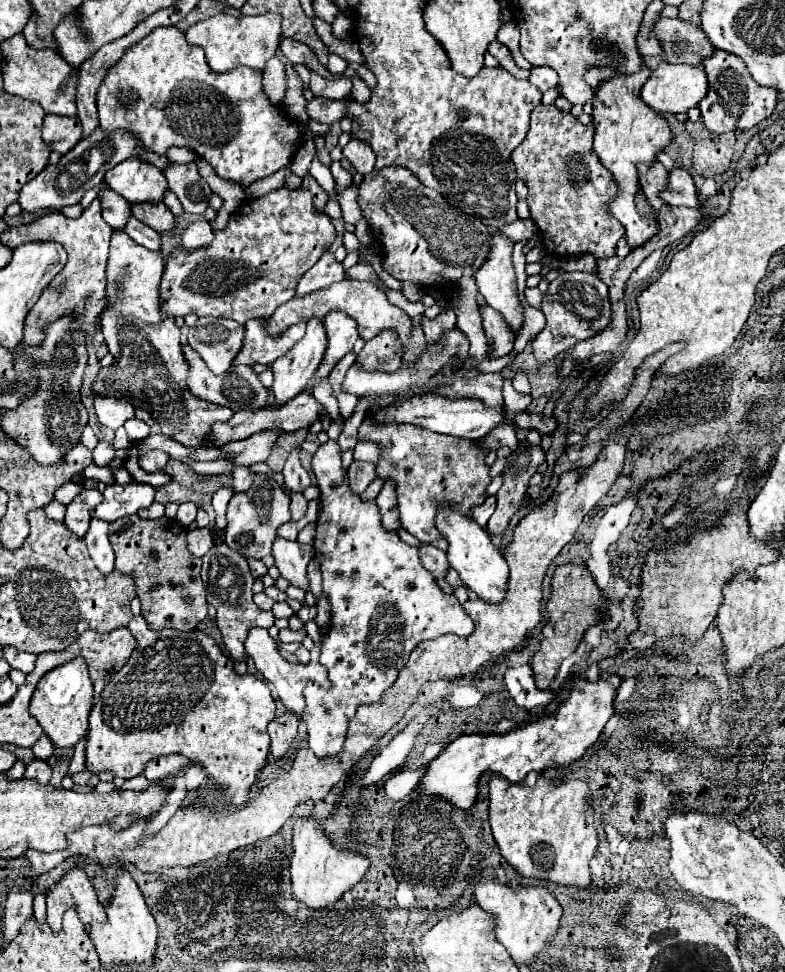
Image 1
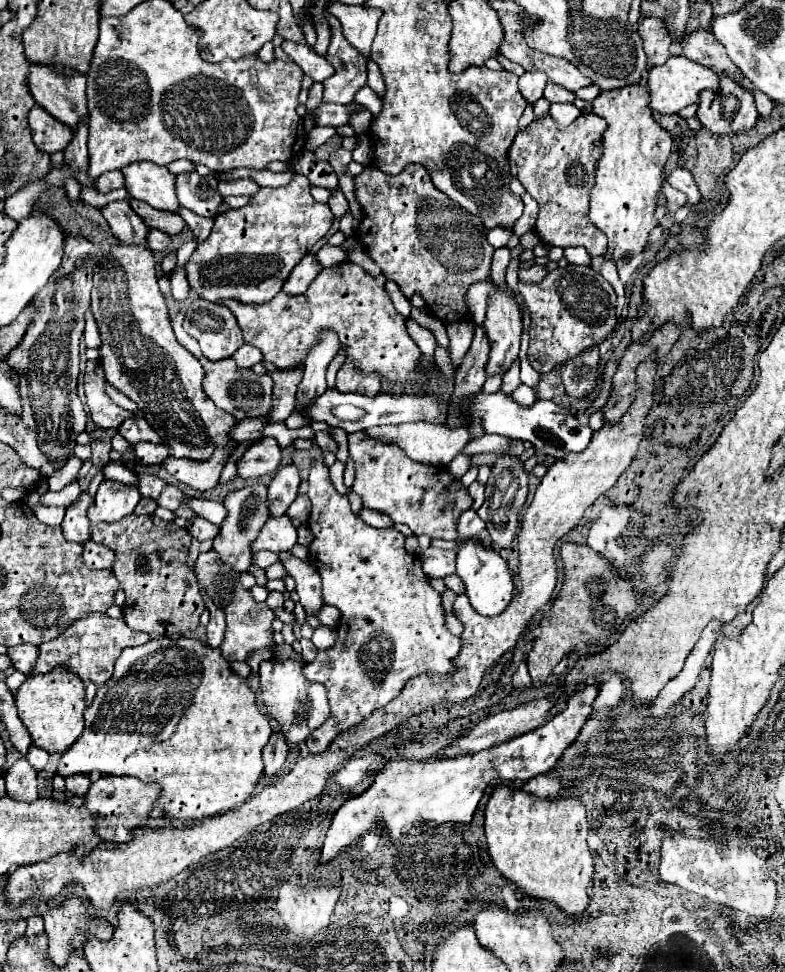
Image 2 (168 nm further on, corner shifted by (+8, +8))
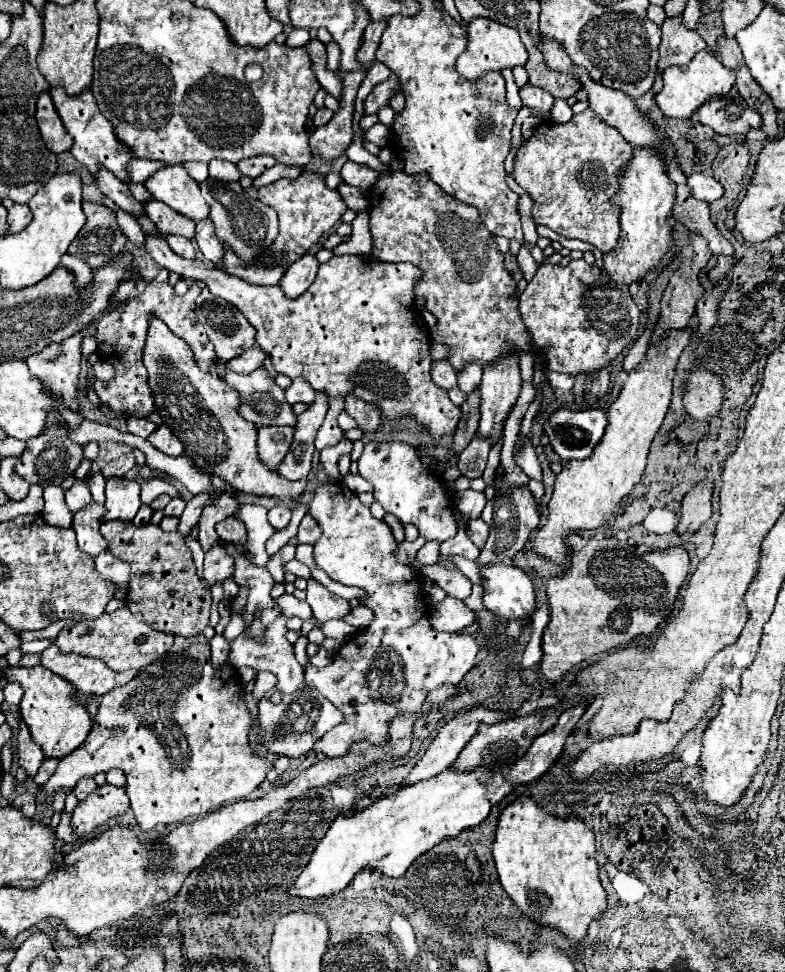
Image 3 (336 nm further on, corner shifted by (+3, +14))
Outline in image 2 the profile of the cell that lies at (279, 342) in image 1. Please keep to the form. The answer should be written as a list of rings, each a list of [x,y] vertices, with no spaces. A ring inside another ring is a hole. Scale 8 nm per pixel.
[[[243,344],[231,358],[237,362],[239,368],[253,368],[257,362],[263,360],[263,354],[261,354],[261,350],[257,350],[255,346]]]

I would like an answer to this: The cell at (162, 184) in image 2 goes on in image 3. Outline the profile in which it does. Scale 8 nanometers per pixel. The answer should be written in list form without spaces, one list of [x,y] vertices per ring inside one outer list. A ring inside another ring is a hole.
[[[164,166],[154,176],[144,182],[152,198],[168,204],[172,210],[192,218],[202,220],[208,216],[208,204],[200,194],[198,182],[190,178],[184,166]]]

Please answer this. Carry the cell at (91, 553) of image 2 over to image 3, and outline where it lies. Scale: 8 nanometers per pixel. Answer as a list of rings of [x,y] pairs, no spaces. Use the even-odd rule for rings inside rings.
[[[102,552],[94,558],[96,570],[110,582],[114,582],[118,588],[128,590],[128,578],[130,578],[130,566],[124,564],[124,560],[112,556],[110,552]]]

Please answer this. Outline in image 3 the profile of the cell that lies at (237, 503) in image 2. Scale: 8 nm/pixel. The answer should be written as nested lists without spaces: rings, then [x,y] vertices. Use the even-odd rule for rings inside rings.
[[[228,542],[216,544],[210,552],[206,552],[202,576],[206,578],[208,584],[222,582],[224,578],[232,576],[232,572],[234,572],[234,560],[230,560],[230,552],[226,552],[226,544]]]

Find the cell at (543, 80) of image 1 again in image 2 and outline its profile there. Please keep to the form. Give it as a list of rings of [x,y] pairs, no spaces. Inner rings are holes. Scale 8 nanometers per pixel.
[[[525,72],[525,74],[519,78],[519,92],[521,92],[521,96],[523,96],[527,102],[533,104],[533,102],[537,102],[537,100],[543,96],[545,84],[547,84],[545,74],[541,74],[541,72],[537,72],[537,74]]]

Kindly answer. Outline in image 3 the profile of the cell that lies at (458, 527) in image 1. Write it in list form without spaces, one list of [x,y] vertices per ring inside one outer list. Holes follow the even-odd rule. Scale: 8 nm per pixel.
[[[512,564],[480,566],[484,608],[500,620],[522,620],[534,610],[534,588],[530,578]]]

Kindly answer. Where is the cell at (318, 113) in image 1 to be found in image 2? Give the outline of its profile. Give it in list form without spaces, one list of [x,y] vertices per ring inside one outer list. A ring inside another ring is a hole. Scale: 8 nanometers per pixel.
[[[333,36],[327,50],[327,60],[335,69],[334,74],[325,80],[325,102],[349,104],[357,90],[367,82],[367,58],[353,48],[345,36]]]

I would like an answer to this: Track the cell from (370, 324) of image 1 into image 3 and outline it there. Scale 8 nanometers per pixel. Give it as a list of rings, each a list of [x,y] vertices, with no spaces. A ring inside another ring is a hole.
[[[146,234],[144,248],[162,268],[178,272],[184,278],[208,282],[214,296],[224,298],[232,306],[236,306],[254,326],[256,344],[264,352],[268,352],[276,372],[286,374],[292,380],[302,376],[312,384],[314,390],[326,390],[328,396],[346,396],[348,392],[354,392],[360,400],[378,404],[384,416],[410,414],[434,436],[444,436],[456,430],[460,408],[452,404],[448,392],[436,386],[430,378],[432,356],[428,328],[422,320],[422,314],[416,310],[412,292],[412,286],[420,276],[414,264],[386,264],[374,260],[374,256],[332,256],[328,262],[320,264],[312,286],[296,300],[290,300],[280,290],[280,286],[254,286],[218,268],[208,268],[202,260],[184,260],[170,250],[162,236]]]

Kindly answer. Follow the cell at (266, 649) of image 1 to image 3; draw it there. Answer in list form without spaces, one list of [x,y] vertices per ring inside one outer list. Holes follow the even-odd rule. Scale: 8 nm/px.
[[[302,690],[302,692],[292,692],[292,694],[280,694],[282,700],[276,704],[272,698],[262,696],[258,702],[258,726],[262,728],[260,744],[264,744],[264,754],[278,754],[278,756],[288,756],[288,758],[298,758],[306,752],[312,750],[314,742],[322,738],[330,728],[342,722],[342,712],[334,708],[324,696],[320,696],[314,690]]]

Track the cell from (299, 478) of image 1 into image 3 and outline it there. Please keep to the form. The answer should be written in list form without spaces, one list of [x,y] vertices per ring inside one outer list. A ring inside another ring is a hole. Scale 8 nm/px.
[[[278,504],[278,506],[274,506],[274,508],[270,508],[268,510],[268,520],[270,520],[270,524],[274,526],[274,528],[286,528],[288,526],[288,522],[290,522],[290,508],[288,506],[284,506],[284,504]]]

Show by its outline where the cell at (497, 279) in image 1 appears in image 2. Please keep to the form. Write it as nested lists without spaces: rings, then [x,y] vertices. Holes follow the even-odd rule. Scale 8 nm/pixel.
[[[497,288],[497,292],[489,298],[489,310],[483,328],[491,344],[485,374],[503,376],[511,368],[511,364],[519,358],[521,332],[523,332],[519,306],[507,294],[507,290]]]

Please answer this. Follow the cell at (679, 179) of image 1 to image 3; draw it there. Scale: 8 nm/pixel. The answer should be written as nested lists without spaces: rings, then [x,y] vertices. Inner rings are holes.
[[[690,174],[688,186],[690,186],[694,198],[704,200],[704,202],[714,202],[724,194],[724,188],[720,186],[720,182],[714,180],[712,176],[704,176],[704,174]]]

